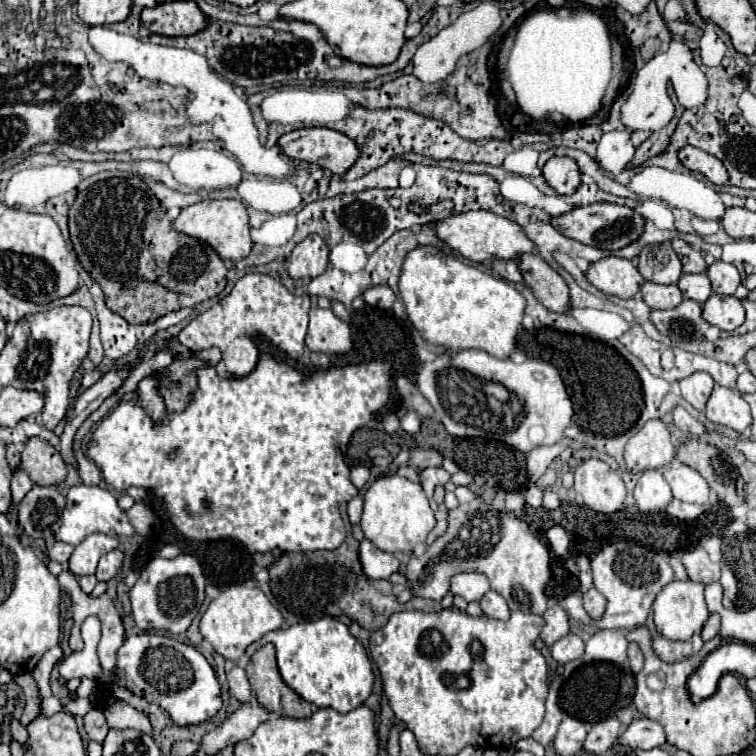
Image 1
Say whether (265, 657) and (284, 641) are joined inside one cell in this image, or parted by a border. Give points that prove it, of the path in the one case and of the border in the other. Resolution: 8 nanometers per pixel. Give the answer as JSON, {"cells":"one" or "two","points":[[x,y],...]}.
{"cells":"two","points":[[247,660],[250,660],[253,653],[258,651],[263,645],[272,643],[276,649],[277,665],[283,681],[306,702],[312,703],[315,708]]}

